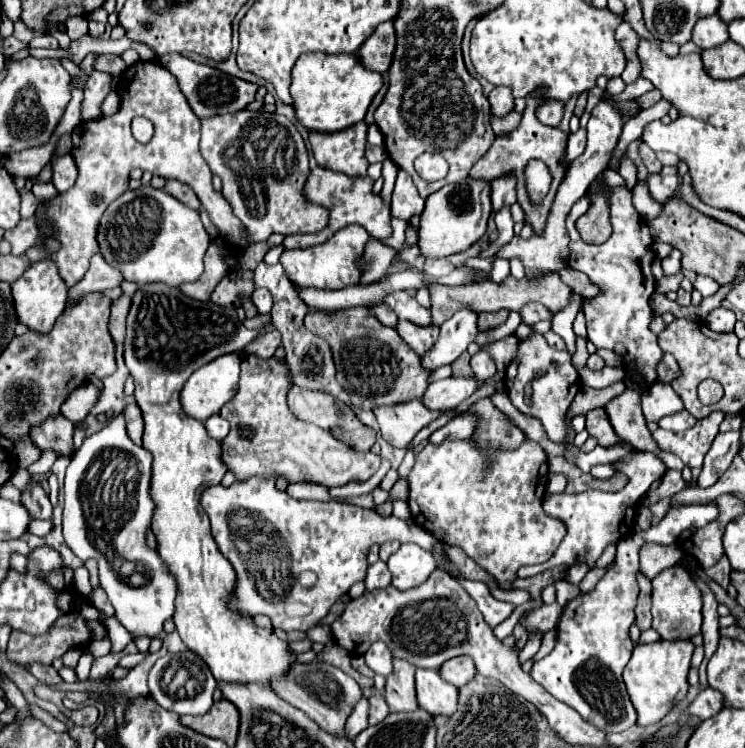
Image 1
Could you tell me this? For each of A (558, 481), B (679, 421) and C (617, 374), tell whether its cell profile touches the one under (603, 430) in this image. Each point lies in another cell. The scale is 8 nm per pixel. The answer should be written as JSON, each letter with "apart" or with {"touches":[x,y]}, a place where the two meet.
{"A":"apart","B":"apart","C":"apart"}

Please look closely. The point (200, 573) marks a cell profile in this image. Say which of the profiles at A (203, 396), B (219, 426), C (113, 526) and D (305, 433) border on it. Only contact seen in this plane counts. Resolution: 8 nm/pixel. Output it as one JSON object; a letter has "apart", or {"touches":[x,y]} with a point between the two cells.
{"A":{"touches":[188,378]},"B":{"touches":[209,434]},"C":{"touches":[149,483]},"D":{"touches":[222,457]}}

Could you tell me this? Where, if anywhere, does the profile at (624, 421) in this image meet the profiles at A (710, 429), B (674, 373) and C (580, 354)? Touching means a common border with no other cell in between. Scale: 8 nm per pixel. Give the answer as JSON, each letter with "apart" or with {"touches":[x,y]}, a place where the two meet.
{"A":{"touches":[667,452]},"B":"apart","C":"apart"}

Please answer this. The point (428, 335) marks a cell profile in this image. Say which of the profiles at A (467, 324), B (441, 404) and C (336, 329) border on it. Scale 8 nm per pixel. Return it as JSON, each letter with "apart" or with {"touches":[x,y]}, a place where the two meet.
{"A":{"touches":[435,342]},"B":"apart","C":{"touches":[407,343]}}

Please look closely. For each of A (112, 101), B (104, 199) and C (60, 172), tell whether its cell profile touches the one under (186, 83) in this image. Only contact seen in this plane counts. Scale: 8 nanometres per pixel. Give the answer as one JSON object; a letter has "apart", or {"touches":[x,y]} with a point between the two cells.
{"A":"apart","B":{"touches":[180,88]},"C":"apart"}

